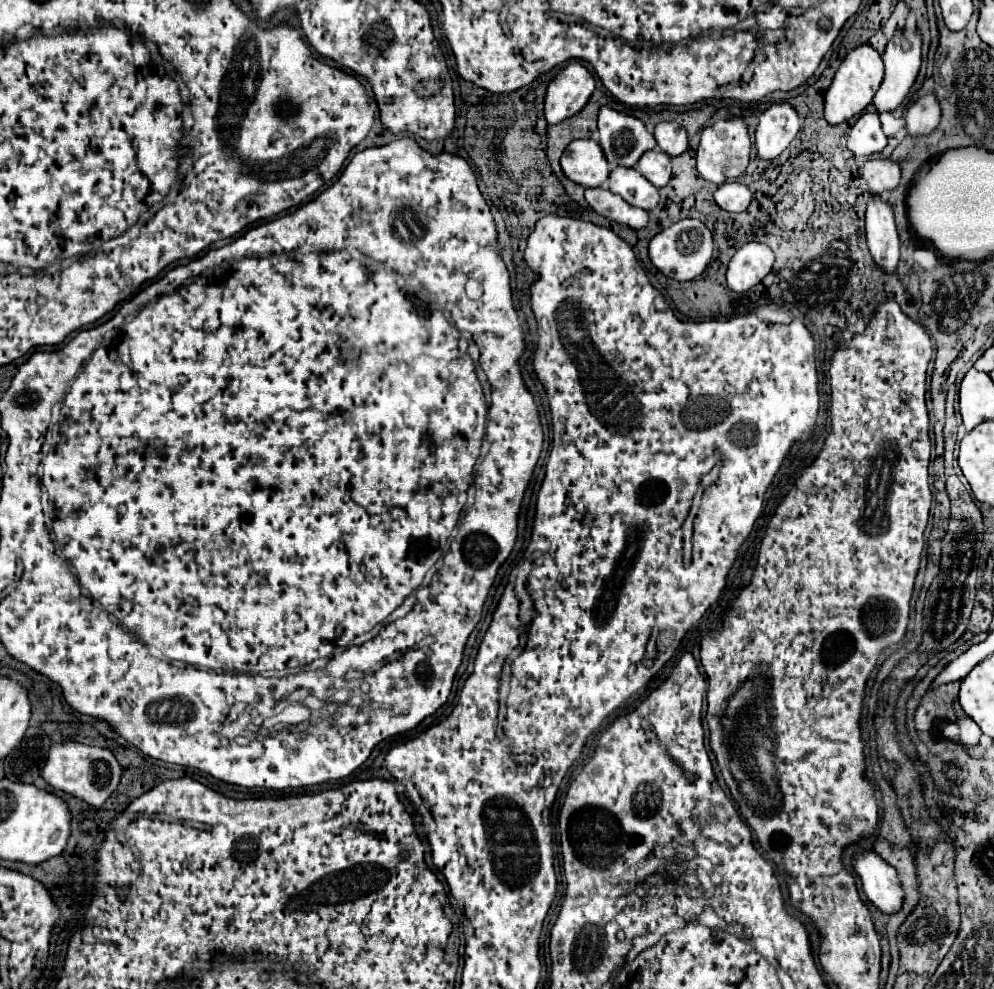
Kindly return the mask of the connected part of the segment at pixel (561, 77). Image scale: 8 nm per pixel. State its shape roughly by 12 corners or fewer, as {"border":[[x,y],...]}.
{"border":[[578,61],[548,85],[544,115],[556,125],[576,115],[594,91]]}

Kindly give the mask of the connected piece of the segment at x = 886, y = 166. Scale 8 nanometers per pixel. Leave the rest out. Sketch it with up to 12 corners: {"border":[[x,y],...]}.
{"border":[[866,161],[868,193],[884,197],[900,183],[894,161]]}

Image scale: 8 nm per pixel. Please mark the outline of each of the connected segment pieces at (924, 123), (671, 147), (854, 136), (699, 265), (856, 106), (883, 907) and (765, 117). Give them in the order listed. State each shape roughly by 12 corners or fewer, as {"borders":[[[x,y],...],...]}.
{"borders":[[[934,93],[906,113],[908,135],[928,135],[940,123]],[[676,121],[658,123],[658,147],[672,157],[688,149],[688,133]],[[864,113],[850,129],[848,149],[866,159],[888,145],[878,113]],[[680,219],[650,241],[650,261],[678,281],[708,267],[712,231]],[[876,49],[842,59],[826,91],[826,121],[838,125],[872,101],[884,77]],[[872,849],[852,855],[866,897],[882,911],[902,907],[892,865]],[[788,103],[760,113],[760,159],[778,157],[798,135],[800,115]]]}

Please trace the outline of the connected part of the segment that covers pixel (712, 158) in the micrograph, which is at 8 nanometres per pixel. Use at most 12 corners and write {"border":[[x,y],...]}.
{"border":[[744,119],[704,127],[698,173],[716,185],[748,167]]}

